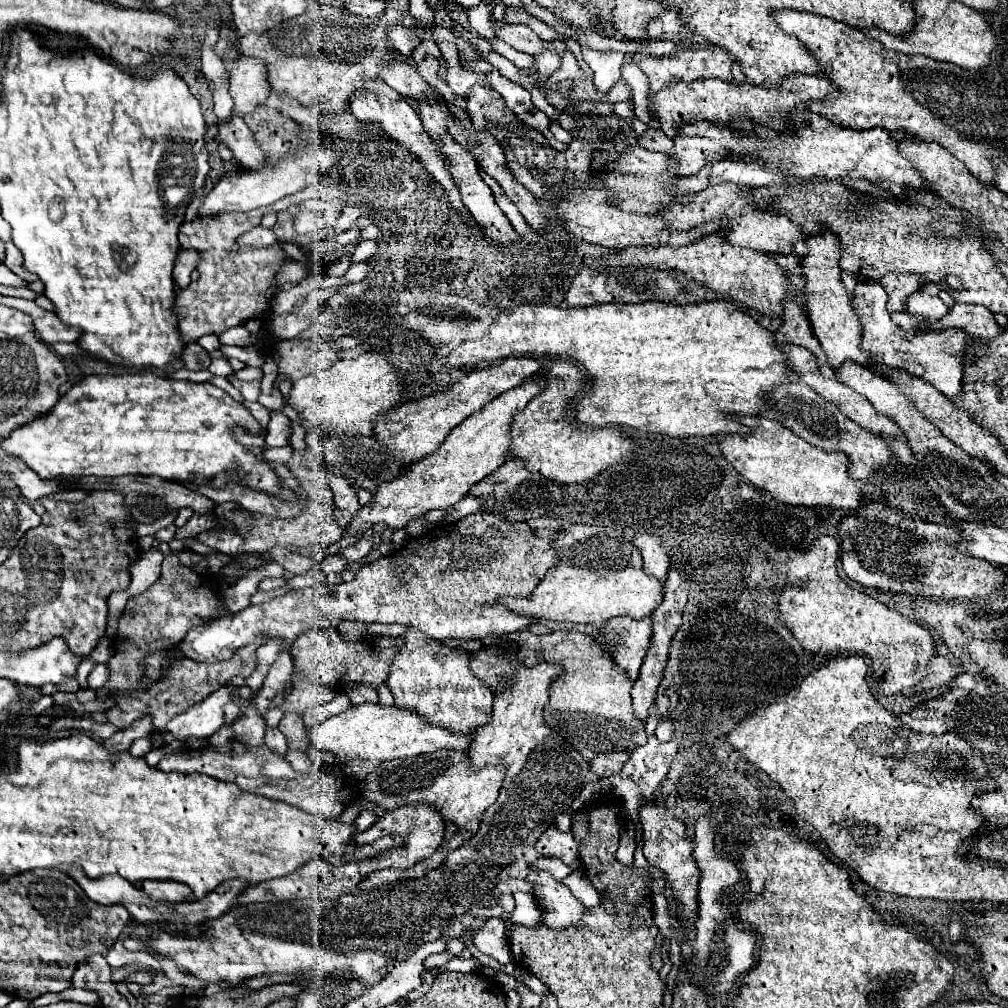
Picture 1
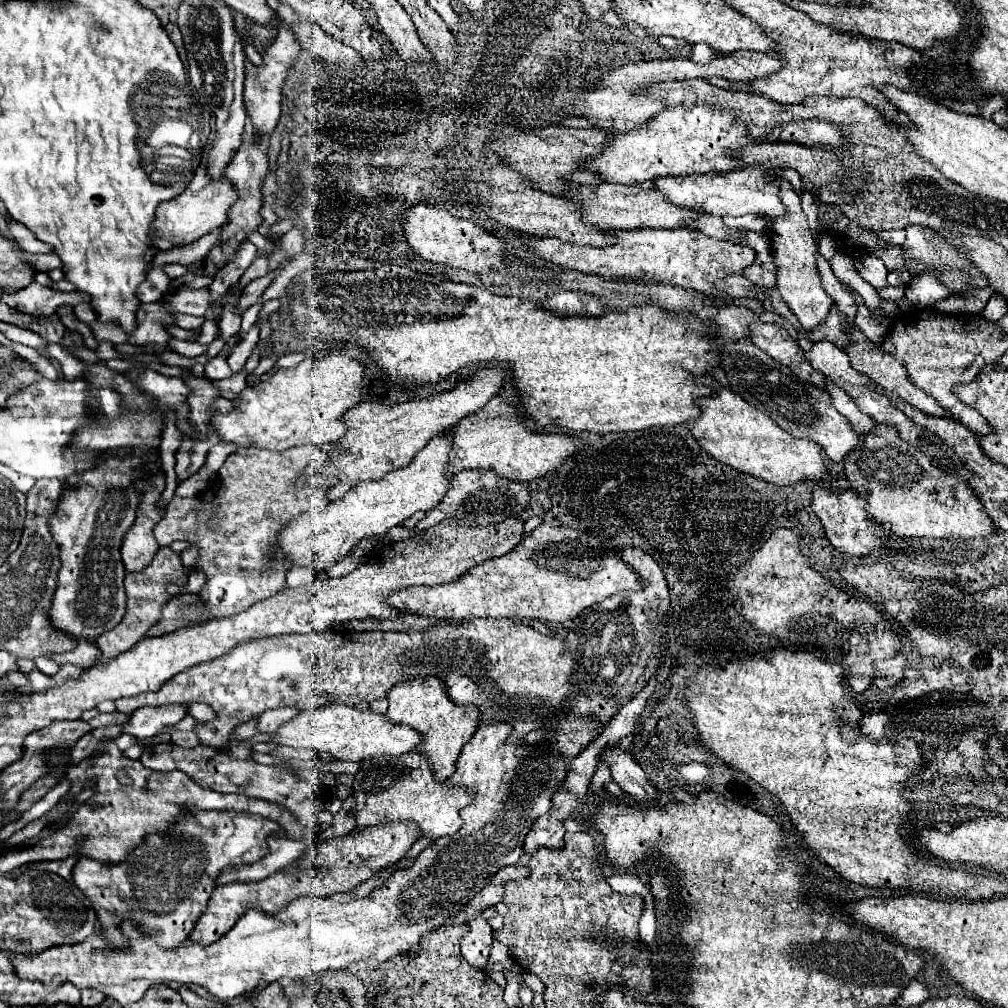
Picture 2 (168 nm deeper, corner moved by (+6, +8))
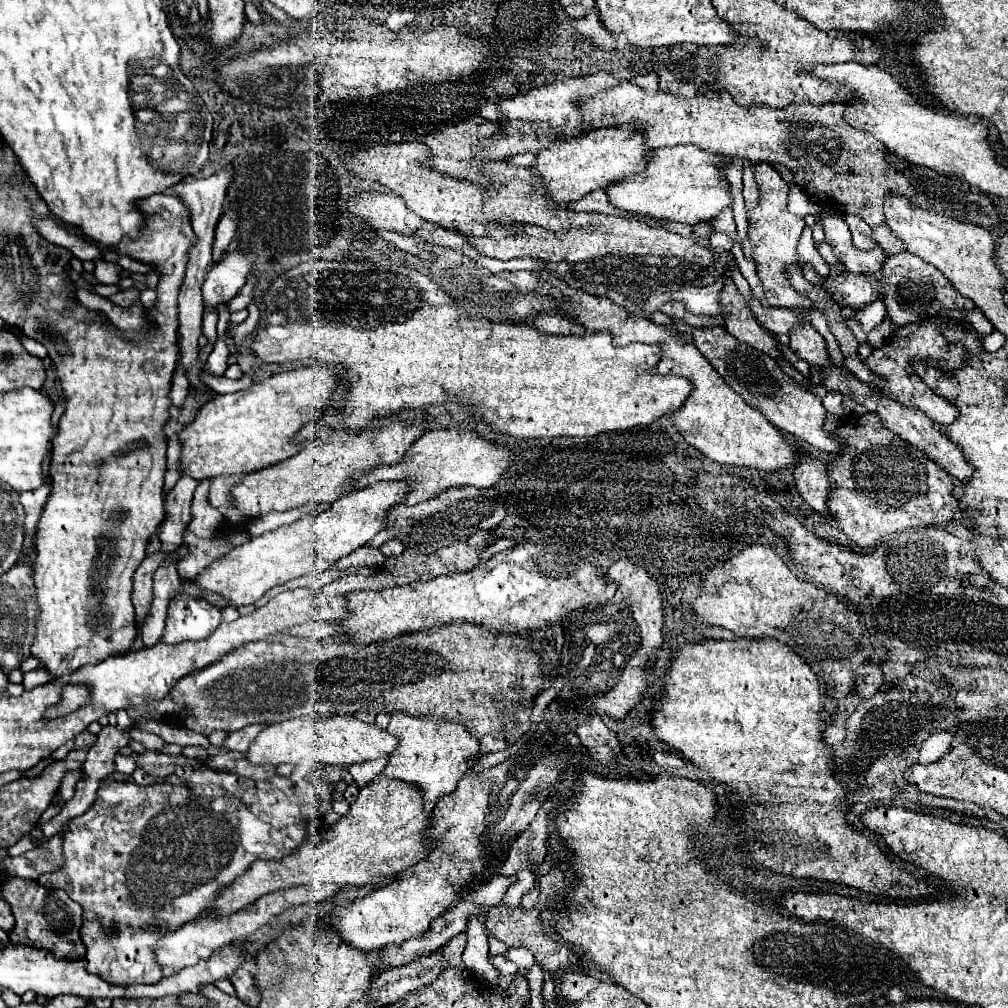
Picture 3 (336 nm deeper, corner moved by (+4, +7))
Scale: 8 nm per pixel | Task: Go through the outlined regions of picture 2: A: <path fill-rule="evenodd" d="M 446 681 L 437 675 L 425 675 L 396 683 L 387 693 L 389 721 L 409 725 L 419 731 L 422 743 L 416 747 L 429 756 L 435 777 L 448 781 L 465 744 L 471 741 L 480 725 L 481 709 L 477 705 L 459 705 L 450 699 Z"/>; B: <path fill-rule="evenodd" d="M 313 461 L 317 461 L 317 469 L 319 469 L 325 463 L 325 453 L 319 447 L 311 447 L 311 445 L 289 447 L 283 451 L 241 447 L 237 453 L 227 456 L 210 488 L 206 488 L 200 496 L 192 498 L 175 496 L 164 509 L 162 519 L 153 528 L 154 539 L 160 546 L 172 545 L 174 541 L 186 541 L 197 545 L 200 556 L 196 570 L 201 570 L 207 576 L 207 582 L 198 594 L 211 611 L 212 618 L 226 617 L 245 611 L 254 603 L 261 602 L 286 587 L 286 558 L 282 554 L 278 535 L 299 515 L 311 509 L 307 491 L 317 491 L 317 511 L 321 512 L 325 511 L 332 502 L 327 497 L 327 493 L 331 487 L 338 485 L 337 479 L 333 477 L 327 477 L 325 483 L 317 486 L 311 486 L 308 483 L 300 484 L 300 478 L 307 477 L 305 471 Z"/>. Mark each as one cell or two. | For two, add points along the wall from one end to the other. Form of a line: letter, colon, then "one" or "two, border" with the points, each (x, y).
A: one
B: one

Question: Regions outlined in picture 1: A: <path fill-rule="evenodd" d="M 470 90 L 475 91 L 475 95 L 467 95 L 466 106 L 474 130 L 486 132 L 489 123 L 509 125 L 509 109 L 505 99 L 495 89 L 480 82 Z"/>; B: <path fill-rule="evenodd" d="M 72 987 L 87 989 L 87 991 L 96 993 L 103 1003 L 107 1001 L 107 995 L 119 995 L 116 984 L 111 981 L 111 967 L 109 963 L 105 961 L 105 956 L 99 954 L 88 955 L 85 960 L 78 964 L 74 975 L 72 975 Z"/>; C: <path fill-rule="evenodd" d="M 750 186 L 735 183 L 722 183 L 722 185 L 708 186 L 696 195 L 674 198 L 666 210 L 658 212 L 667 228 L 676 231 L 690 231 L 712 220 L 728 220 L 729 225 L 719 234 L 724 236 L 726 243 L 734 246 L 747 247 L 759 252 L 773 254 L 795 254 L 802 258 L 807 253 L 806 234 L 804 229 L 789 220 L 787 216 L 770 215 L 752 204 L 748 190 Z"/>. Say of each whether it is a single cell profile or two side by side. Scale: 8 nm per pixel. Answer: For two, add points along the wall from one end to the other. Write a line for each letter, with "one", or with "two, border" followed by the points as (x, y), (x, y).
A: one
B: one
C: one

